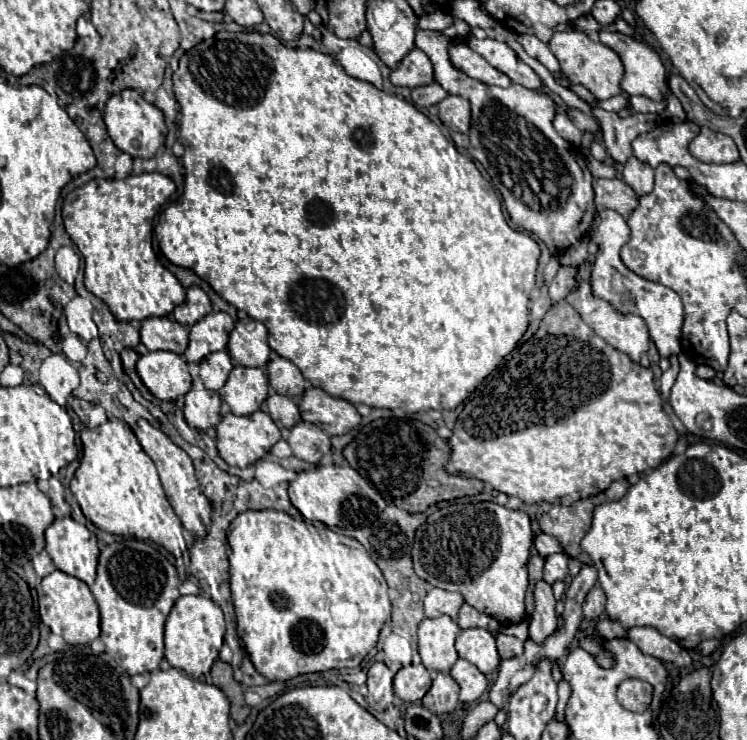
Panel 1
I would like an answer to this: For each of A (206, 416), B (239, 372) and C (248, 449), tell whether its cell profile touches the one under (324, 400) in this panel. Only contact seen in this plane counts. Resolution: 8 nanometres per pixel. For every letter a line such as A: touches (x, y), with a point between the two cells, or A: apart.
A: apart
B: apart
C: apart

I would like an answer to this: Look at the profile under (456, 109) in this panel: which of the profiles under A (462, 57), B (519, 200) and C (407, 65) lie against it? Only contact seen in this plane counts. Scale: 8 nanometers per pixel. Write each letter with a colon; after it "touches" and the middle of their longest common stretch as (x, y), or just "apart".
A: apart
B: touches (470, 107)
C: apart

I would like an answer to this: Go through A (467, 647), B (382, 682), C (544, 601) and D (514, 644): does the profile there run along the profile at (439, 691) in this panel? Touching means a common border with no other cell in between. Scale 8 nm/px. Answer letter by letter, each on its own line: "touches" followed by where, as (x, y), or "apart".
A: apart
B: apart
C: apart
D: apart

